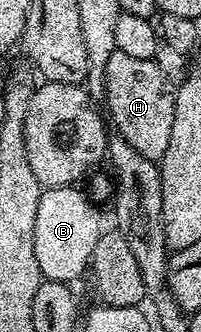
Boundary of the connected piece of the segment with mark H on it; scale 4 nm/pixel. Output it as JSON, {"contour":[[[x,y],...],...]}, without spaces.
{"contour":[[[116,49],[114,56],[110,56],[110,61],[106,63],[106,80],[104,81],[104,96],[102,99],[103,105],[108,105],[108,114],[107,117],[110,119],[112,117],[112,122],[116,125],[114,128],[115,133],[123,137],[127,144],[130,144],[131,148],[134,148],[135,152],[141,153],[146,160],[150,160],[154,163],[159,163],[160,159],[164,157],[166,152],[166,144],[170,144],[170,127],[174,125],[174,90],[170,85],[168,87],[168,78],[163,74],[162,71],[156,67],[157,63],[153,59],[147,58],[146,60],[137,60],[134,56],[126,56],[126,52]]]}

